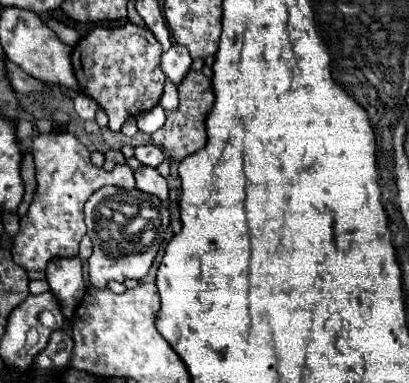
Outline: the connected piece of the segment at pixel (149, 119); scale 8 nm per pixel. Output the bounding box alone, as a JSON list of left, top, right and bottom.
[135,105,165,135]

